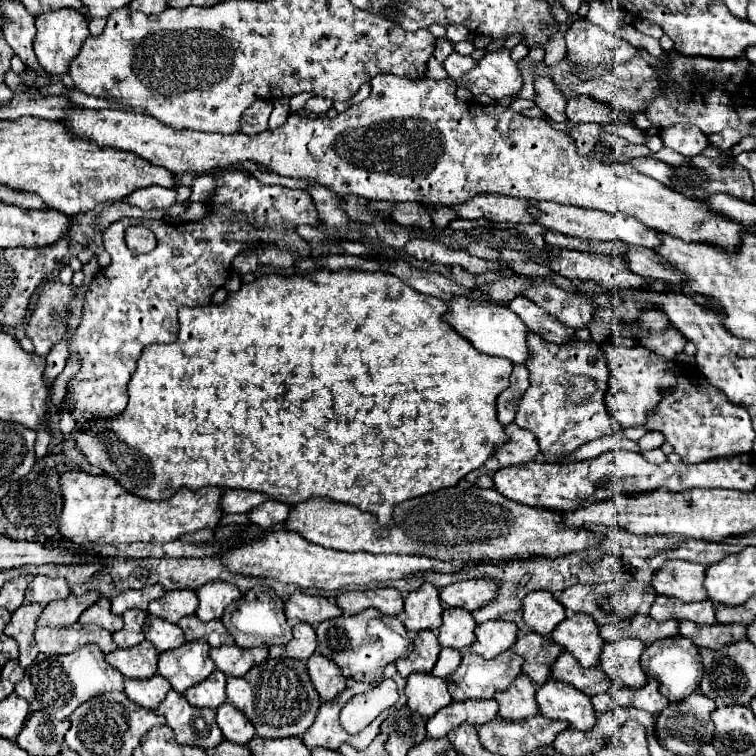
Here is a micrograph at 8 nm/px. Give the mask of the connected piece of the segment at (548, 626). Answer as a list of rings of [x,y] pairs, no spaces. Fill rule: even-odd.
[[[532,591],[524,597],[524,621],[526,625],[540,633],[548,635],[554,631],[554,627],[566,619],[564,605],[552,597],[552,593],[546,591]]]

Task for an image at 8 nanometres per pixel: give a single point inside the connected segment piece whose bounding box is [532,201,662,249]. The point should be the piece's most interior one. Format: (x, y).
(597, 225)

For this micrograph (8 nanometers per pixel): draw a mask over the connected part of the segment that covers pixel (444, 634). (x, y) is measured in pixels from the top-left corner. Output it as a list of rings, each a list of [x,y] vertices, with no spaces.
[[[448,607],[442,613],[442,627],[438,631],[438,641],[442,647],[452,647],[452,649],[466,649],[474,643],[474,629],[476,621],[466,609],[456,609]]]

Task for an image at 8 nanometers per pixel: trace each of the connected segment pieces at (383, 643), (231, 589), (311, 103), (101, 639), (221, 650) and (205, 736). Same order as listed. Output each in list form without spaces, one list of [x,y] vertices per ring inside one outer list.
[[[364,609],[362,613],[358,615],[340,615],[336,619],[328,619],[324,623],[320,623],[316,627],[316,635],[318,635],[318,653],[328,657],[330,661],[334,661],[340,669],[342,669],[342,675],[348,677],[348,679],[354,679],[354,681],[366,681],[366,683],[372,683],[374,679],[382,677],[384,673],[384,667],[388,663],[394,663],[398,659],[404,659],[412,653],[412,637],[408,635],[404,623],[400,621],[400,617],[392,617],[392,615],[386,615],[378,609]]]
[[[206,583],[196,591],[196,597],[200,601],[198,609],[196,609],[196,617],[200,617],[202,621],[212,621],[212,619],[220,619],[226,605],[230,605],[232,601],[240,599],[242,593],[238,591],[238,587],[230,585],[230,583]]]
[[[312,97],[312,99],[308,99],[306,101],[306,105],[300,109],[300,111],[292,111],[294,115],[298,115],[298,113],[302,113],[302,111],[306,111],[306,113],[326,113],[328,109],[332,109],[332,105],[334,105],[334,101],[332,99],[326,99],[326,97]]]
[[[80,623],[68,627],[38,627],[34,639],[40,653],[44,655],[68,655],[76,647],[88,643],[96,643],[102,649],[102,653],[112,653],[118,649],[118,645],[112,639],[112,633],[96,625]]]
[[[224,645],[210,649],[210,659],[214,661],[216,669],[234,677],[244,677],[254,665],[262,663],[266,657],[268,657],[266,645],[256,649],[240,649],[238,645]]]
[[[170,691],[156,713],[166,717],[166,725],[174,731],[180,745],[212,749],[222,743],[222,733],[214,717],[216,709],[192,707],[184,701],[184,695]]]

